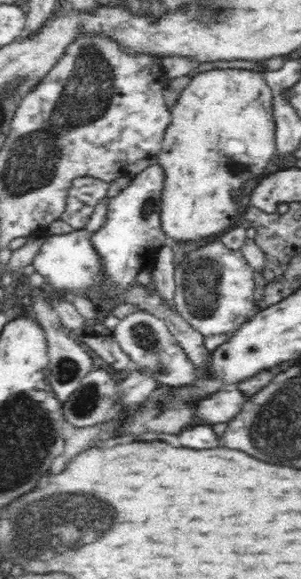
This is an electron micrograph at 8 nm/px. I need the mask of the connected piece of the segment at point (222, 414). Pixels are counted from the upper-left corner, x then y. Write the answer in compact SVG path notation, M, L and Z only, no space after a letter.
M237 388L214 394L212 398L200 405L202 419L210 423L222 423L222 421L228 423L242 411L242 405L245 405L247 399L248 396Z

